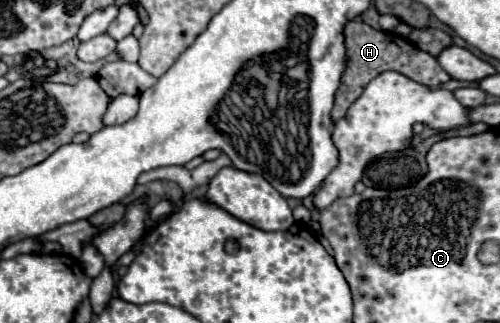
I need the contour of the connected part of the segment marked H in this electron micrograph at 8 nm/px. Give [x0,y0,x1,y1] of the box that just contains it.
[330,19,450,121]

